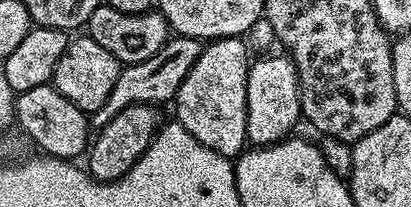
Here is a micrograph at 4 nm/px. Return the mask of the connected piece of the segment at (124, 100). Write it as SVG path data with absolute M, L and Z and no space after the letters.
M169 36L168 42L158 51L158 55L150 55L150 59L142 59L142 63L125 65L118 75L118 83L114 83L114 91L110 91L110 99L102 103L102 107L91 114L90 121L93 126L105 125L118 111L131 105L150 105L160 107L163 101L171 102L175 98L182 79L194 67L202 48L201 38Z

